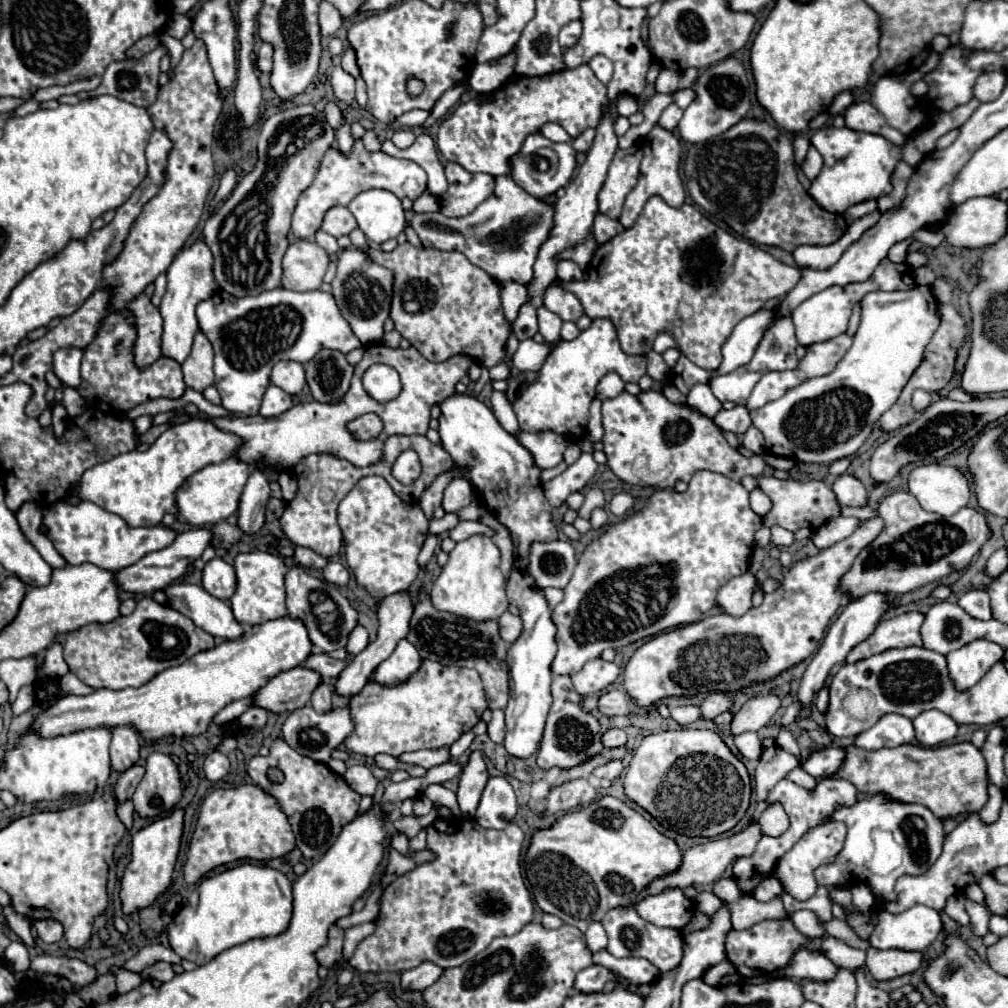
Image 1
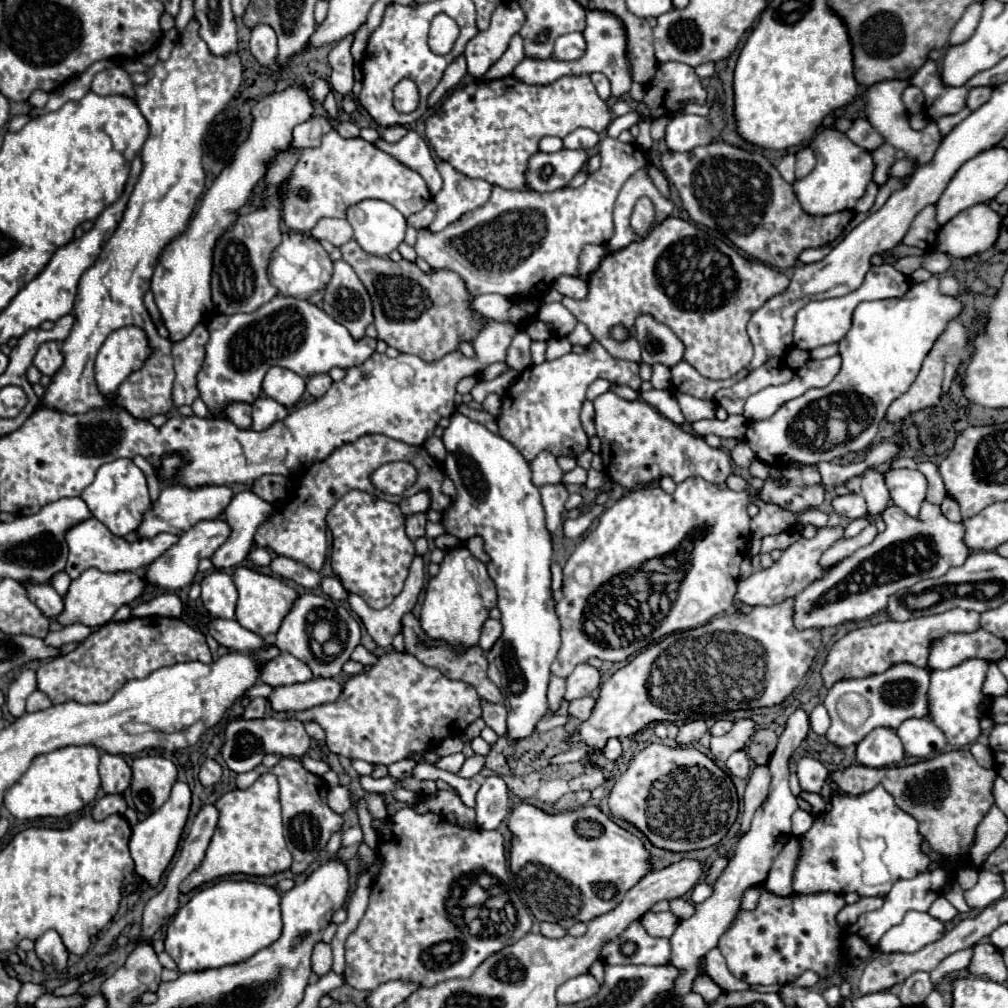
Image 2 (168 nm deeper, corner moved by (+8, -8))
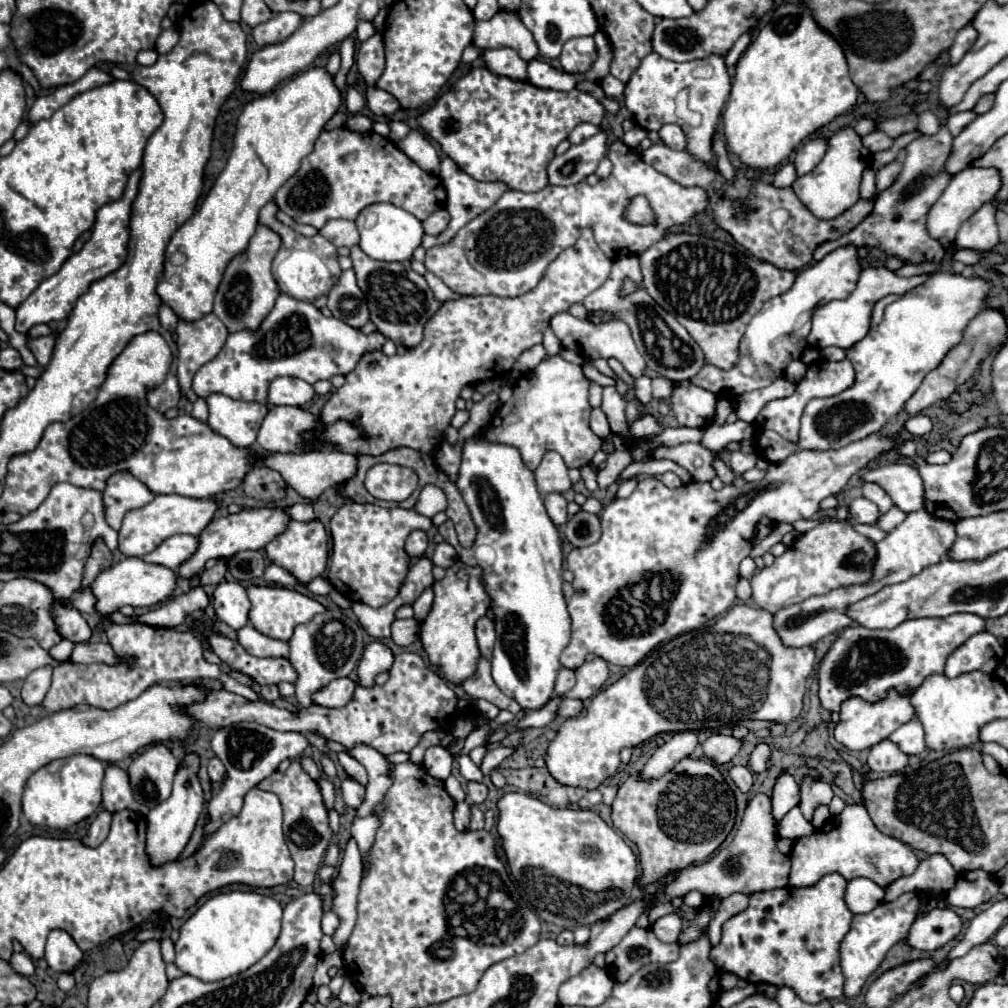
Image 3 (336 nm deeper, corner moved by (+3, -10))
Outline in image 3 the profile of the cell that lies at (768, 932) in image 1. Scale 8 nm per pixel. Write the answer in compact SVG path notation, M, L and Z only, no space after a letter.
M826 874L814 886L808 888L780 888L750 896L750 906L732 916L722 926L722 940L712 948L710 958L722 970L730 972L752 984L774 984L792 988L804 1002L816 1004L822 1000L836 1000L844 992L844 974L840 968L840 942L850 930L854 914L846 906L844 892L846 880L840 874Z

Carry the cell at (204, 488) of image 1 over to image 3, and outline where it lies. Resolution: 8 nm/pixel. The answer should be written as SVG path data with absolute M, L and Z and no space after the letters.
M160 494L148 506L126 514L122 528L118 532L120 536L118 546L126 556L144 556L152 552L168 536L174 536L174 534L198 536L214 518L218 508L220 508L220 502L214 498L186 498L178 494Z

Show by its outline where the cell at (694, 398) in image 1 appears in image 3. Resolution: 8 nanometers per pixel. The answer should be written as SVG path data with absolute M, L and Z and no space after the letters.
M688 380L678 382L672 392L672 408L680 426L710 426L716 408L716 396L692 386Z

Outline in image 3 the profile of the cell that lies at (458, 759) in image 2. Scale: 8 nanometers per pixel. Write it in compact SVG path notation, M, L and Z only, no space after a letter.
M462 754L460 758L458 758L458 764L460 764L460 774L466 778L466 780L474 780L474 782L482 782L482 772L480 772L480 768L470 760L470 756L468 754Z

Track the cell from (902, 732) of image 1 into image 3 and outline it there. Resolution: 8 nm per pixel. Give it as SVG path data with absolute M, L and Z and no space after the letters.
M886 738L870 748L868 766L870 770L876 772L888 772L888 774L902 772L908 766L908 754L904 754L894 742Z

